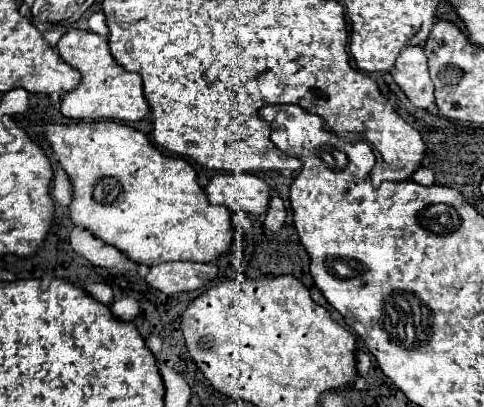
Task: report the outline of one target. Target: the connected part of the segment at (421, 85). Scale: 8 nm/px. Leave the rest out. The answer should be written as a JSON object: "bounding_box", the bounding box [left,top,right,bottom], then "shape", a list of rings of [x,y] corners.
{"bounding_box":[392,47,434,109],"shape":[[[404,47],[396,59],[392,77],[404,91],[410,103],[418,109],[428,109],[434,103],[434,85],[428,75],[426,55],[422,47]]]}

